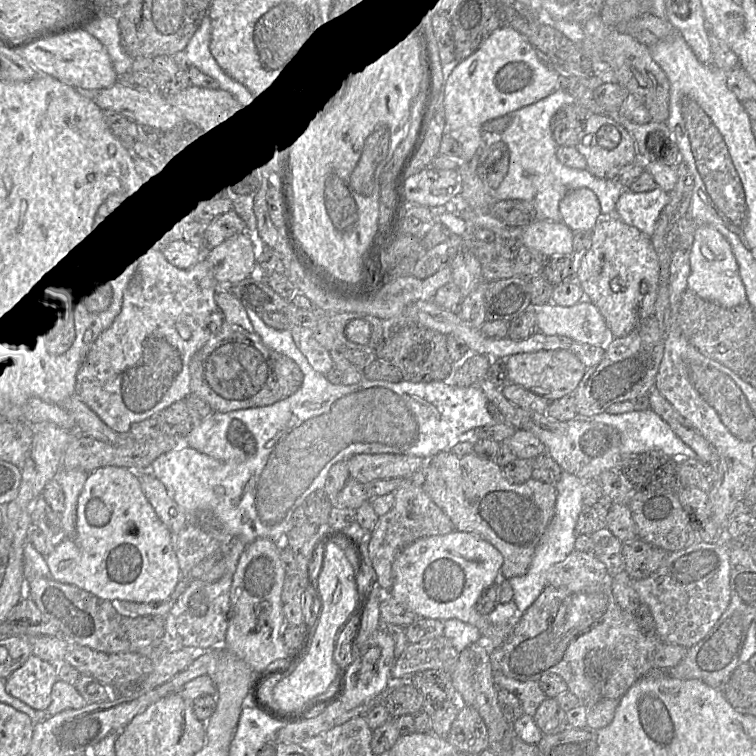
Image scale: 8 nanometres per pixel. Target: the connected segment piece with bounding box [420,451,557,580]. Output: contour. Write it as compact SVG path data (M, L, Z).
M443 451L425 461L422 469L422 489L430 499L450 518L454 530L473 533L492 544L503 556L500 579L524 575L531 564L535 549L555 514L557 498L553 484L529 479L522 484L513 484L503 474L496 461L480 458L471 452L456 455Z

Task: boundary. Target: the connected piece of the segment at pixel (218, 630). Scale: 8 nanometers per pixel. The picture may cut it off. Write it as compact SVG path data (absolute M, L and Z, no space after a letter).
M226 572L219 580L212 583L201 580L190 581L165 616L165 632L183 648L209 649L218 642L224 642L229 625L232 579L233 573Z

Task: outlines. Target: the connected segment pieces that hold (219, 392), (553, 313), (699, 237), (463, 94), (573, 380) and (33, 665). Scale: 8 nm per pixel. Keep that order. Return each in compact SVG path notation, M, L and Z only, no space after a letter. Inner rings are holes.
M218 283L215 301L223 312L224 322L192 357L191 393L205 400L212 412L220 413L271 405L294 394L304 378L299 365L263 343L245 306L229 291L229 286Z
M551 301L534 306L537 330L545 335L559 335L575 342L605 346L609 329L599 309L591 301L573 306L559 306Z
M698 225L690 254L688 289L701 298L731 308L747 301L739 266L729 241L715 228Z
M501 25L497 28L478 48L467 58L461 60L451 73L446 77L444 83L444 111L445 111L445 133L449 133L461 146L460 161L470 161L480 144L482 143L482 125L486 121L503 116L508 113L512 113L519 108L532 104L552 93L558 87L560 87L560 74L552 66L547 64L539 55L535 47L529 42L529 40L520 32L510 27L509 25Z
M564 349L518 353L507 358L508 381L521 385L550 402L572 395L587 369L577 356Z
M30 655L5 682L8 694L21 700L35 710L49 708L53 685L58 680L58 664Z

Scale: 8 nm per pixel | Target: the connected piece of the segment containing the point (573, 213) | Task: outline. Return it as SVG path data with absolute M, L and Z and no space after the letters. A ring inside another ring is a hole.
M588 188L570 191L559 204L562 222L573 232L593 231L603 217L600 203L595 193Z

